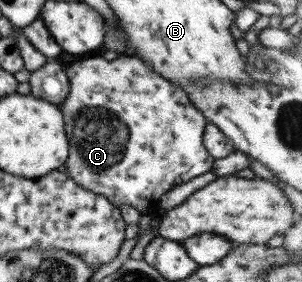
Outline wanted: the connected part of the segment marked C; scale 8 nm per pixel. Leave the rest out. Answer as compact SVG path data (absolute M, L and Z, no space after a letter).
M130 53L119 54L115 60L111 60L110 62L104 60L103 57L90 56L86 60L79 60L67 65L64 68L64 73L67 75L68 93L62 100L63 104L59 104L65 132L69 136L67 138L67 142L69 142L68 157L64 163L65 168L67 168L66 174L79 187L105 197L107 202L110 202L113 206L117 207L118 204L124 202L129 206L133 206L139 212L144 210L144 208L155 205L161 199L161 196L165 192L173 189L173 187L187 182L195 176L205 174L212 168L214 158L202 145L202 132L207 123L206 118L191 104L185 90L155 74L148 66L145 66L143 62L139 61L139 59L132 57Z

